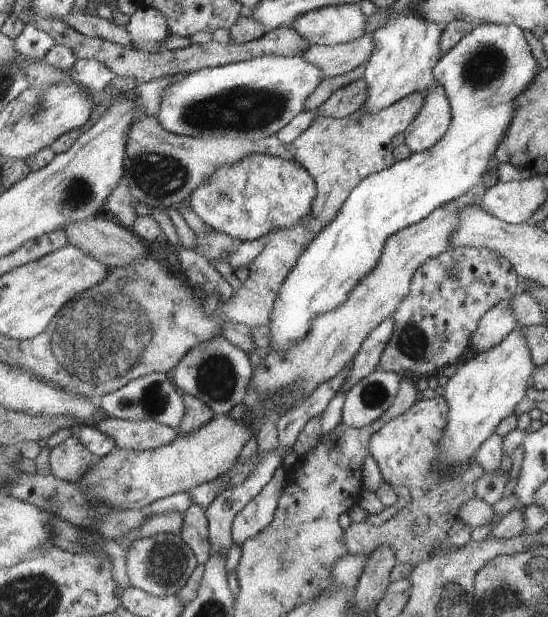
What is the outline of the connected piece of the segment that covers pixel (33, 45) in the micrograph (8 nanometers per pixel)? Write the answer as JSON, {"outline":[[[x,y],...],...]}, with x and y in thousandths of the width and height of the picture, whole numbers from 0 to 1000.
{"outline":[[[49,39],[42,55],[29,62],[29,79],[40,92],[66,96],[66,100],[84,97],[89,83],[106,68],[80,49],[64,41]]]}

